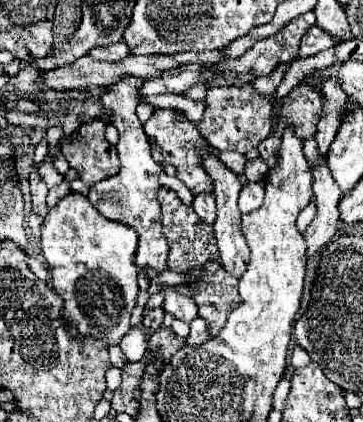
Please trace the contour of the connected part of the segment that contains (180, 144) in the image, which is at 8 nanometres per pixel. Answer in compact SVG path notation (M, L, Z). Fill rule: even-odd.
M154 109L151 118L143 124L143 128L149 137L158 142L164 160L176 167L178 179L190 191L196 191L196 195L204 191L212 191L212 183L208 183L208 175L204 175L204 171L200 171L200 163L196 163L196 143L200 143L202 135L190 119L186 119L176 109Z

